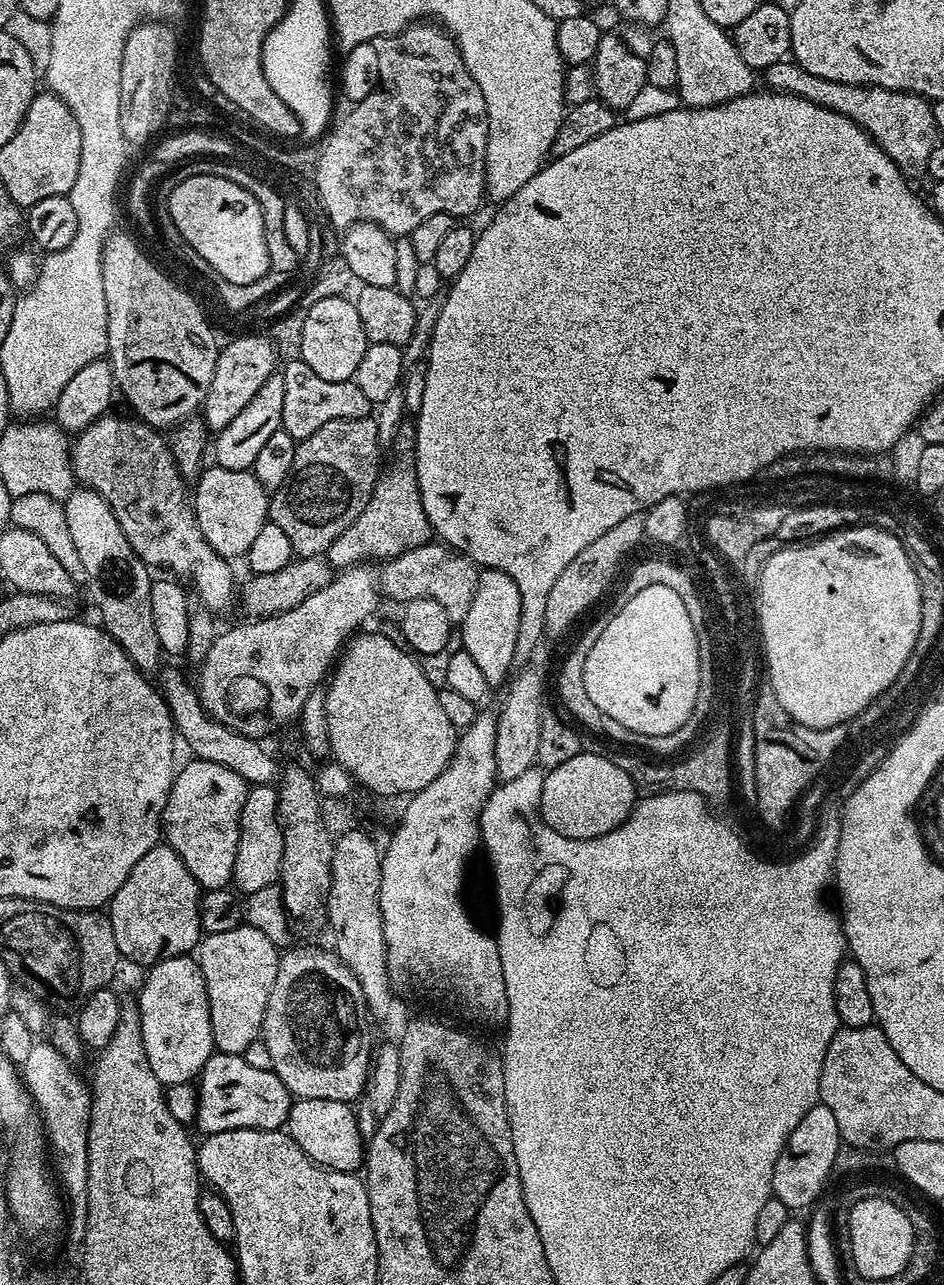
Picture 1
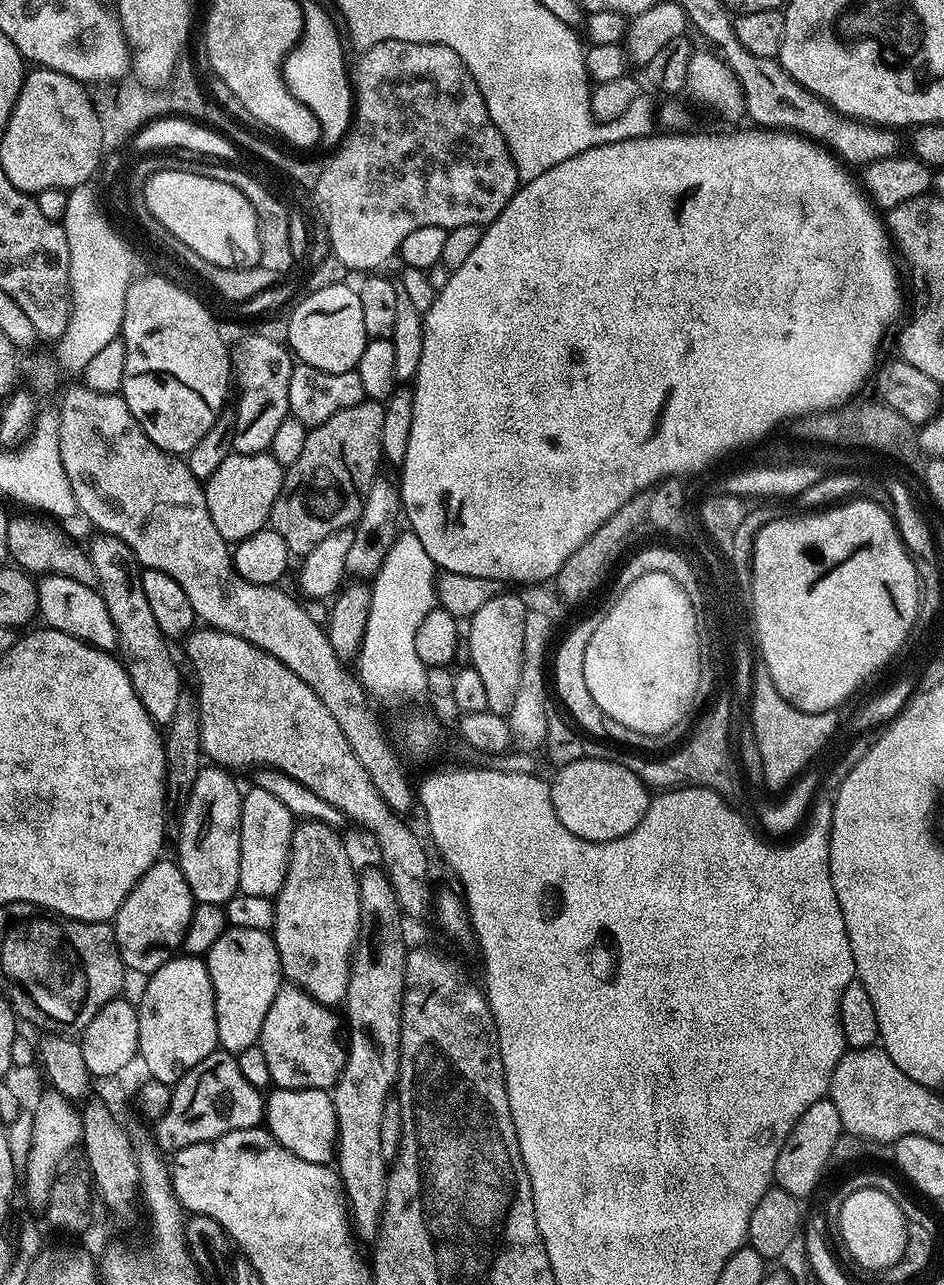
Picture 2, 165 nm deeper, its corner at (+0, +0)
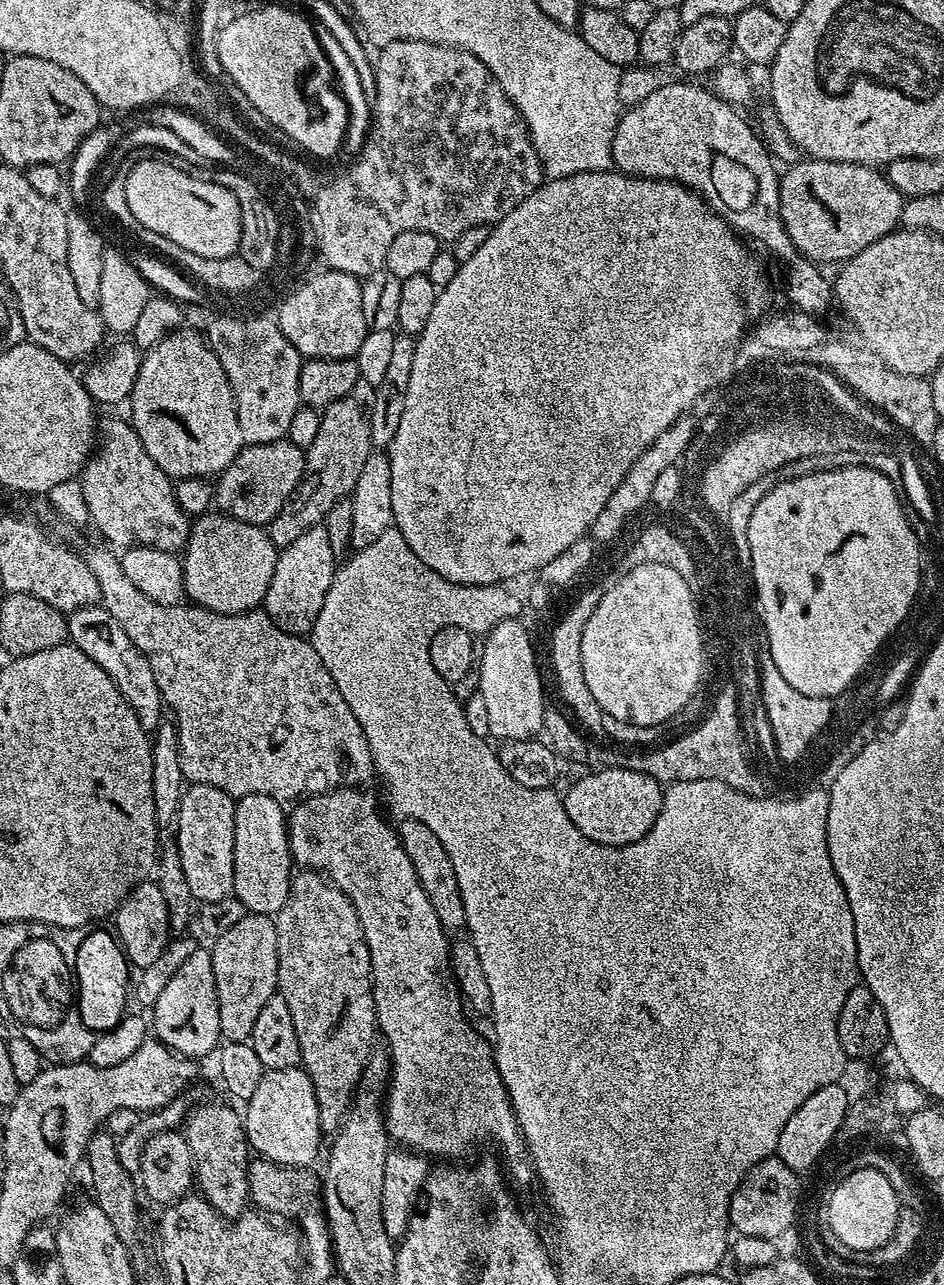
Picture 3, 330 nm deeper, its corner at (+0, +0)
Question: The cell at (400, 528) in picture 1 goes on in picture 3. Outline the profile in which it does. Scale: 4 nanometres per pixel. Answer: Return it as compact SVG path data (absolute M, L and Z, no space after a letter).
M322 526L306 530L302 538L294 538L290 546L279 549L274 566L274 578L270 578L270 590L266 590L262 608L282 630L295 636L311 633L318 613L322 611L322 602L334 582L338 558L330 550L330 534Z

